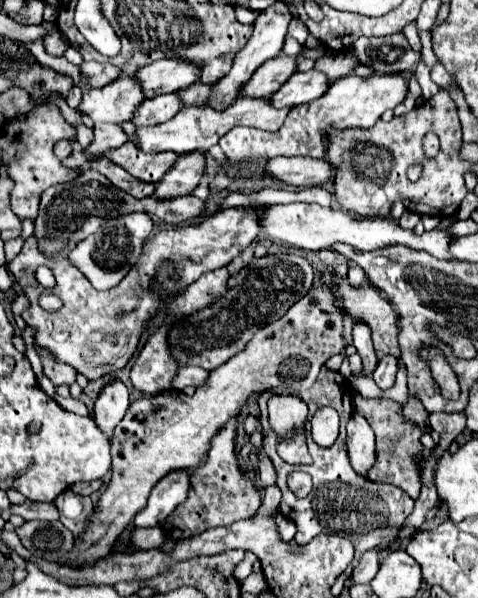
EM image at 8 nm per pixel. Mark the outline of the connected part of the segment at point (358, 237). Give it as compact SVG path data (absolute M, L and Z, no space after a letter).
M306 202L268 206L268 210L264 212L264 216L260 220L260 228L272 240L280 240L294 248L304 248L304 250L314 250L314 252L318 252L322 248L332 248L336 242L342 242L342 244L348 244L348 246L354 246L354 248L366 250L366 252L400 244L400 246L408 246L412 250L424 250L438 260L456 260L448 250L454 240L454 236L448 234L448 230L434 228L434 230L426 230L422 236L416 236L414 230L400 228L400 224L388 216L356 220L340 208L324 208L318 204L306 204Z

